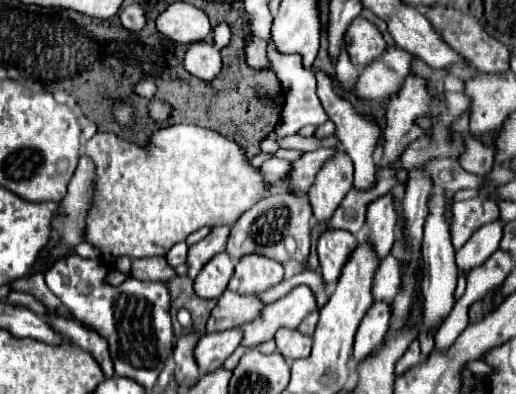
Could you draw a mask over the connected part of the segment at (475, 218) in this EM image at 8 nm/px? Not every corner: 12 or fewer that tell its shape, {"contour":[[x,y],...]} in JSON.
{"contour":[[479,194],[451,206],[451,240],[461,248],[475,230],[499,218]]}

